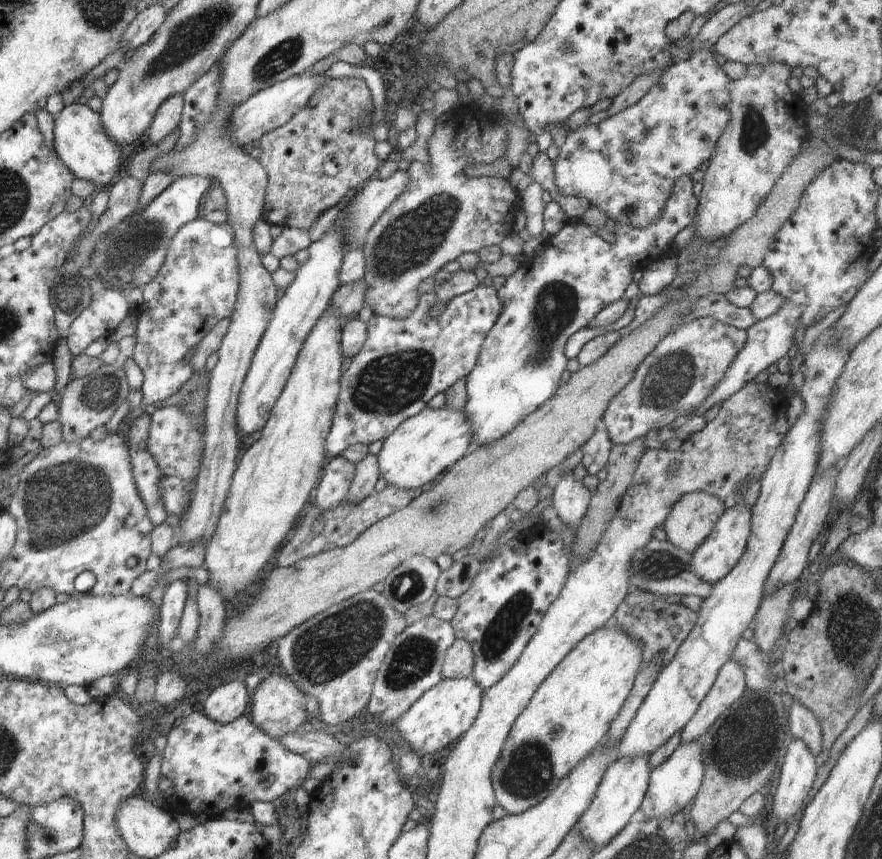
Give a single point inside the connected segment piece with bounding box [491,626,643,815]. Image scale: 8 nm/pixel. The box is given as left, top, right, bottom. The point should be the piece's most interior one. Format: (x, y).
(568, 717)

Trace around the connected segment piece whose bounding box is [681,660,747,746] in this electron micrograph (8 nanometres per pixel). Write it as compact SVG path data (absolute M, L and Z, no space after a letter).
M732 660L724 664L694 716L681 730L681 746L699 739L718 720L720 713L732 707L744 694L746 686L740 665Z

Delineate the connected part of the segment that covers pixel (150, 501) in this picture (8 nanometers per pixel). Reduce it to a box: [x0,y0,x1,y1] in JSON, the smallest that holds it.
[129,448,168,527]

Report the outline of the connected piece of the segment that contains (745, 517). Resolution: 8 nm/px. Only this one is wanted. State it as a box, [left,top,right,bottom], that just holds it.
[691,506,751,583]

